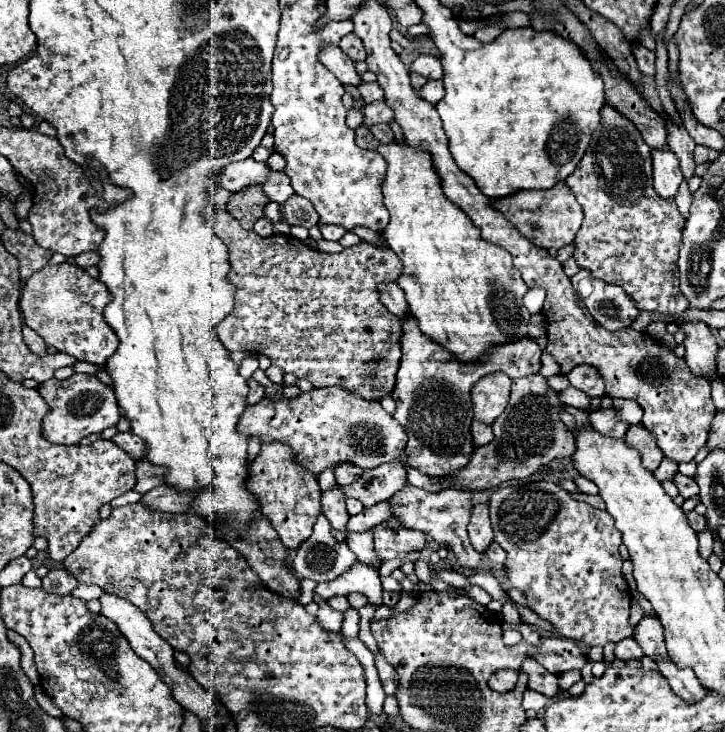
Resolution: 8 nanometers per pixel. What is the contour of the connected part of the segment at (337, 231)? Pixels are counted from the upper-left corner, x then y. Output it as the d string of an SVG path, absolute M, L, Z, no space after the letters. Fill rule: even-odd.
M318 226L320 228L320 232L322 232L322 238L324 240L340 240L344 234L346 234L346 230L344 228L340 228L340 226Z

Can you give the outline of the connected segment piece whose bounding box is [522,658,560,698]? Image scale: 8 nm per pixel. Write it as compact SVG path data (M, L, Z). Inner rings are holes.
M526 658L524 660L524 672L530 678L528 688L536 690L548 698L556 698L560 694L560 686L558 686L558 678L554 674L548 674L534 658Z

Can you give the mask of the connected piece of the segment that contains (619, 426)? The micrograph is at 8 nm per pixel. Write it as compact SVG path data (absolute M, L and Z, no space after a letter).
M608 408L608 410L598 410L590 416L592 426L608 436L624 436L628 430L628 422L616 418L616 410Z

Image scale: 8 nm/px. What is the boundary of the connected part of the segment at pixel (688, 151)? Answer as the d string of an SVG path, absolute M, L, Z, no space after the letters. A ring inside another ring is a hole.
M666 116L666 122L668 122L668 146L676 152L676 156L680 158L680 166L682 166L682 174L686 178L692 176L696 164L694 164L694 146L696 142L692 142L690 134L682 128L682 126L676 126L668 116Z

